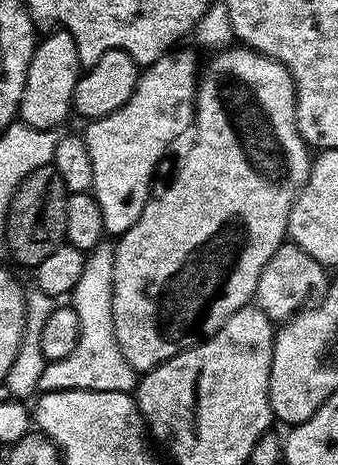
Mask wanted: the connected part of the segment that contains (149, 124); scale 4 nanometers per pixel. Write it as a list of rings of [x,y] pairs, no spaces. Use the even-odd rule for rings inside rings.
[[[178,48],[176,51],[170,51],[165,56],[160,57],[154,65],[144,66],[143,72],[137,78],[137,86],[131,95],[131,99],[127,99],[127,103],[123,107],[119,107],[119,111],[111,111],[111,115],[106,117],[98,117],[90,120],[89,125],[83,130],[83,136],[87,143],[87,151],[91,151],[91,167],[93,168],[93,188],[91,190],[93,198],[99,203],[99,211],[103,213],[103,227],[106,234],[109,235],[124,235],[129,228],[135,223],[135,219],[139,219],[139,215],[143,211],[143,207],[149,201],[151,196],[151,188],[149,184],[153,181],[153,172],[157,169],[157,164],[161,161],[161,156],[169,149],[169,144],[176,137],[181,137],[185,132],[190,132],[191,126],[195,121],[195,106],[197,104],[197,82],[199,80],[199,65],[197,69],[197,57],[189,49]]]

